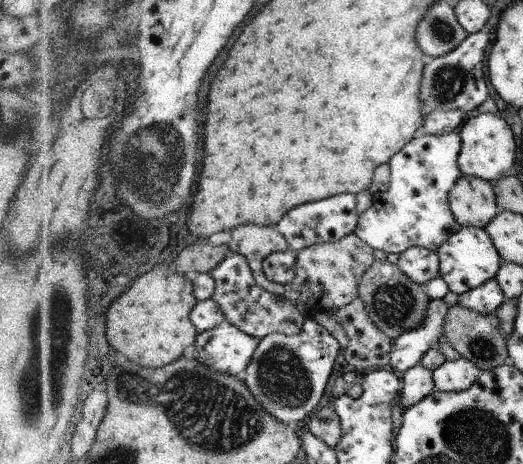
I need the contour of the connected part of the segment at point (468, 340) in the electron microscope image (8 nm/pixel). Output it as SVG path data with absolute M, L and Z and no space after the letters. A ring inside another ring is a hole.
M458 303L453 304L447 310L446 322L443 326L444 340L449 342L460 356L471 360L480 372L491 371L504 364L504 360L506 360L505 336L500 334L498 328L492 326L492 322L498 322L496 315L496 312L487 315L480 314Z

